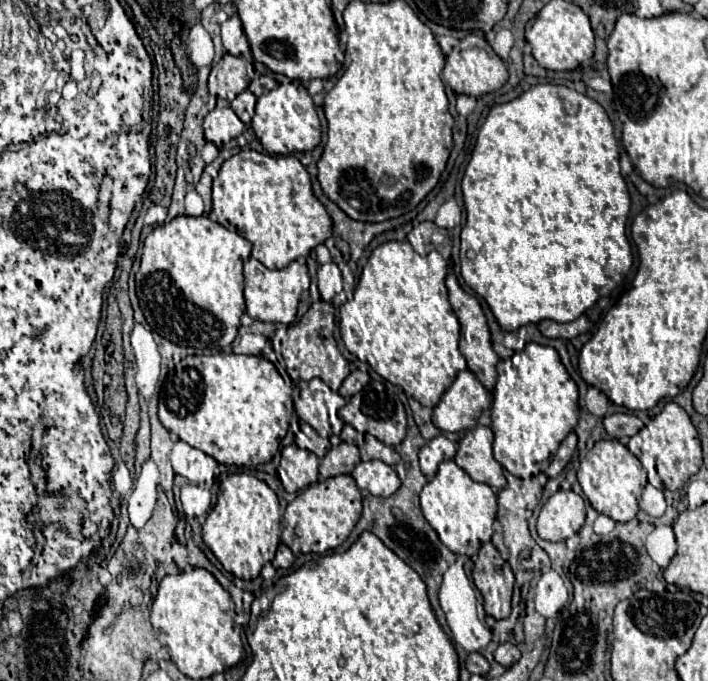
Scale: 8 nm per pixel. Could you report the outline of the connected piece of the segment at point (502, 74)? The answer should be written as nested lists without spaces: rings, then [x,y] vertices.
[[[466,35],[452,49],[452,53],[446,57],[442,77],[452,87],[452,91],[472,95],[472,97],[480,97],[480,95],[486,95],[486,93],[492,93],[492,91],[500,89],[508,81],[508,69],[506,69],[504,61],[492,51],[492,47],[486,43],[484,37]]]

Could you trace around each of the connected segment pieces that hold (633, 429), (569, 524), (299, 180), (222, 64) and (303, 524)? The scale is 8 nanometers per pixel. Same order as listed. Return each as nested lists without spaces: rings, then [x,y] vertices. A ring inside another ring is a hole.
[[[614,413],[604,417],[604,427],[612,439],[620,439],[622,435],[636,435],[644,427],[644,423],[632,413]]]
[[[574,491],[554,493],[538,515],[538,535],[546,541],[566,541],[576,535],[586,521],[586,509]]]
[[[248,149],[226,159],[214,179],[212,211],[220,225],[252,243],[252,257],[268,269],[284,269],[332,235],[332,221],[312,195],[310,175],[292,155],[272,157]]]
[[[226,53],[216,65],[212,65],[208,77],[208,110],[216,107],[219,98],[232,101],[256,76],[257,72],[251,60]]]
[[[350,475],[330,477],[322,483],[314,483],[298,493],[298,497],[288,503],[284,513],[282,543],[294,551],[298,543],[302,553],[324,553],[346,541],[350,531],[362,513],[362,495]]]

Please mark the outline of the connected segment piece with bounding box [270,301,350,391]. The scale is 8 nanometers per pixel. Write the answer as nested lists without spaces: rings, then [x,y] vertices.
[[[326,301],[312,303],[310,309],[302,315],[302,319],[296,325],[280,325],[276,329],[270,341],[278,361],[285,367],[285,360],[282,355],[282,341],[286,338],[287,333],[288,347],[296,355],[296,359],[300,361],[300,365],[296,369],[298,377],[302,377],[304,381],[320,377],[324,383],[330,385],[330,389],[338,391],[342,381],[350,374],[350,367],[348,361],[342,357],[342,353],[338,349],[338,343],[334,339],[334,307],[332,307],[332,303],[326,303]]]

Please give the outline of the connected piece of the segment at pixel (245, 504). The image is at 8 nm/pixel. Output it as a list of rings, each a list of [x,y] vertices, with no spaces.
[[[234,473],[228,479],[224,479],[220,485],[218,501],[216,501],[214,509],[210,511],[206,523],[202,525],[202,539],[228,573],[232,573],[234,577],[240,577],[240,579],[256,579],[260,575],[262,567],[274,559],[276,547],[280,543],[280,517],[282,515],[280,515],[278,497],[264,481],[256,479],[254,475]]]

